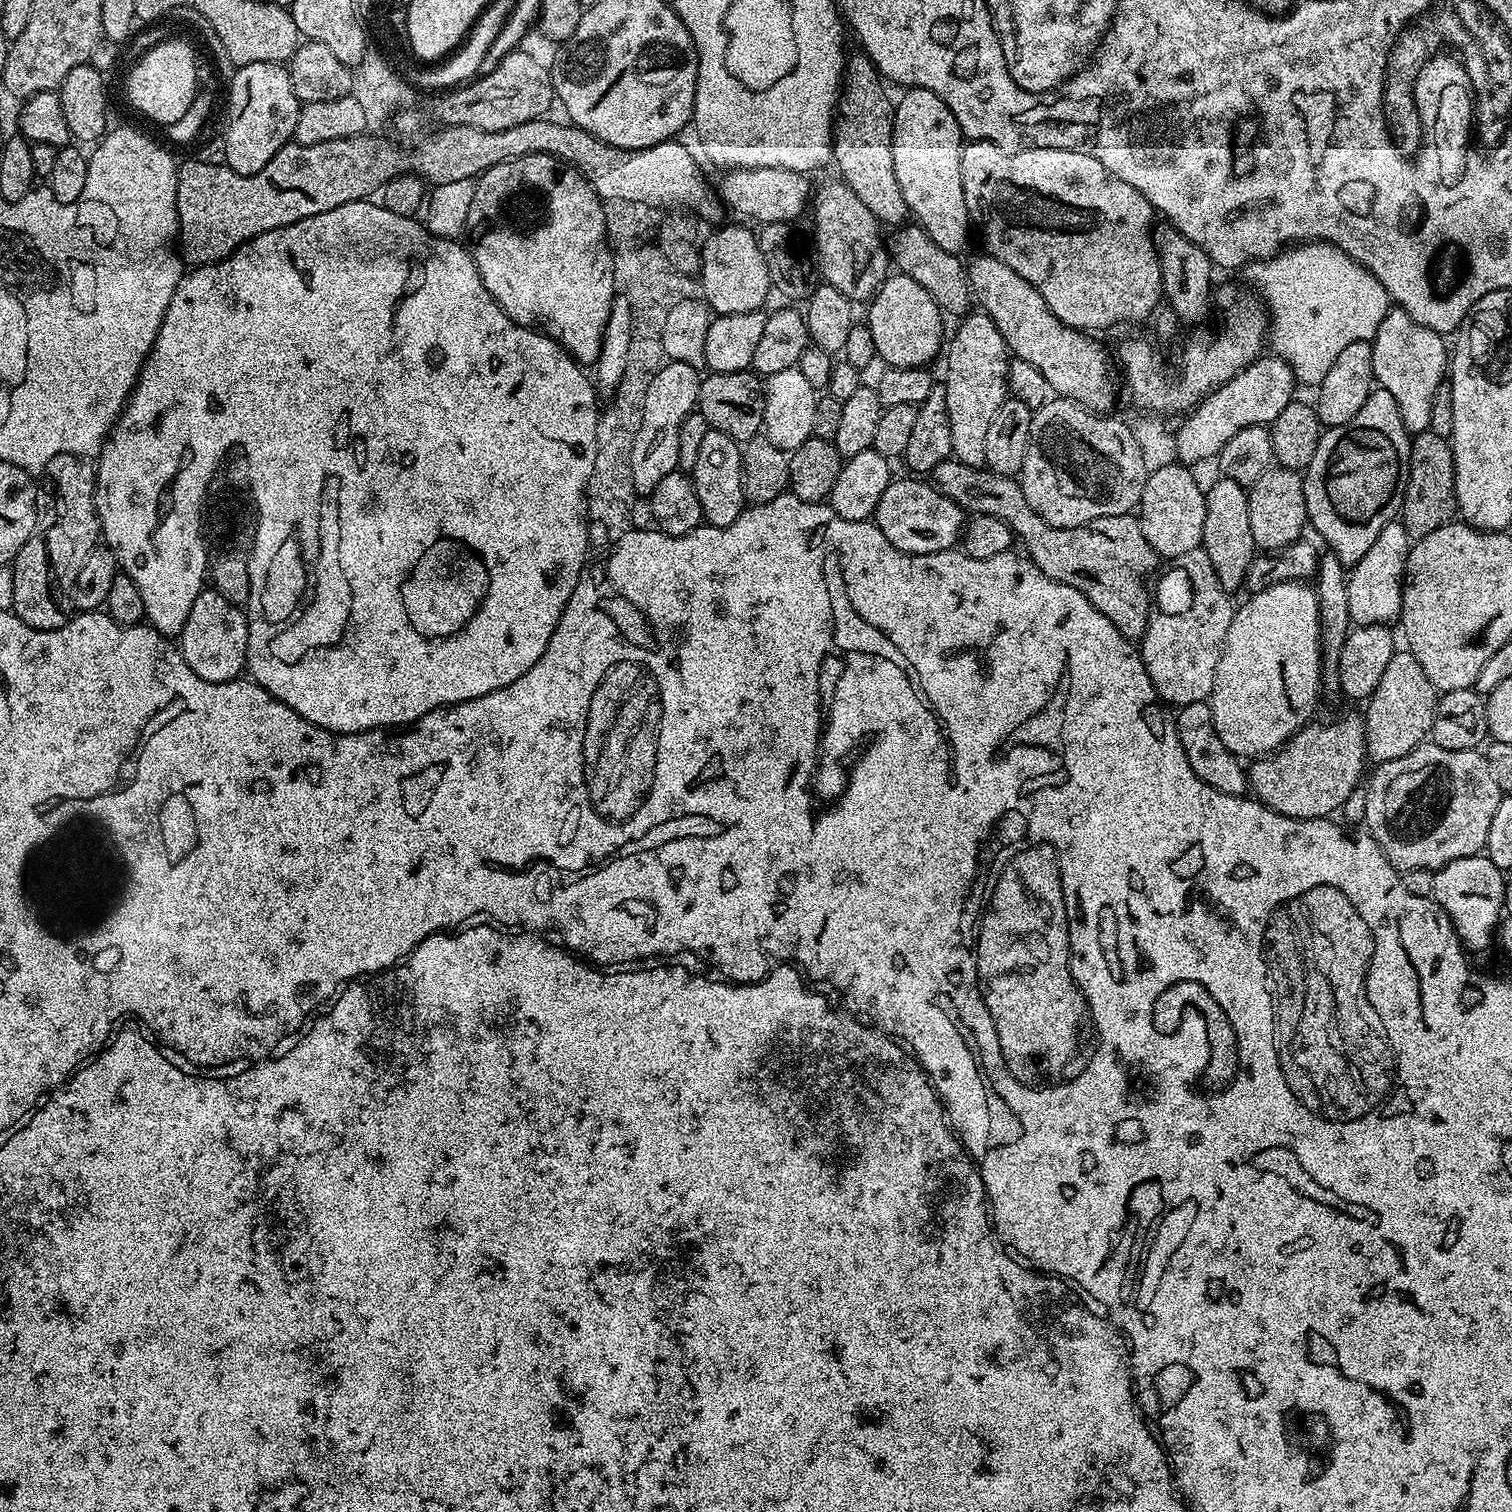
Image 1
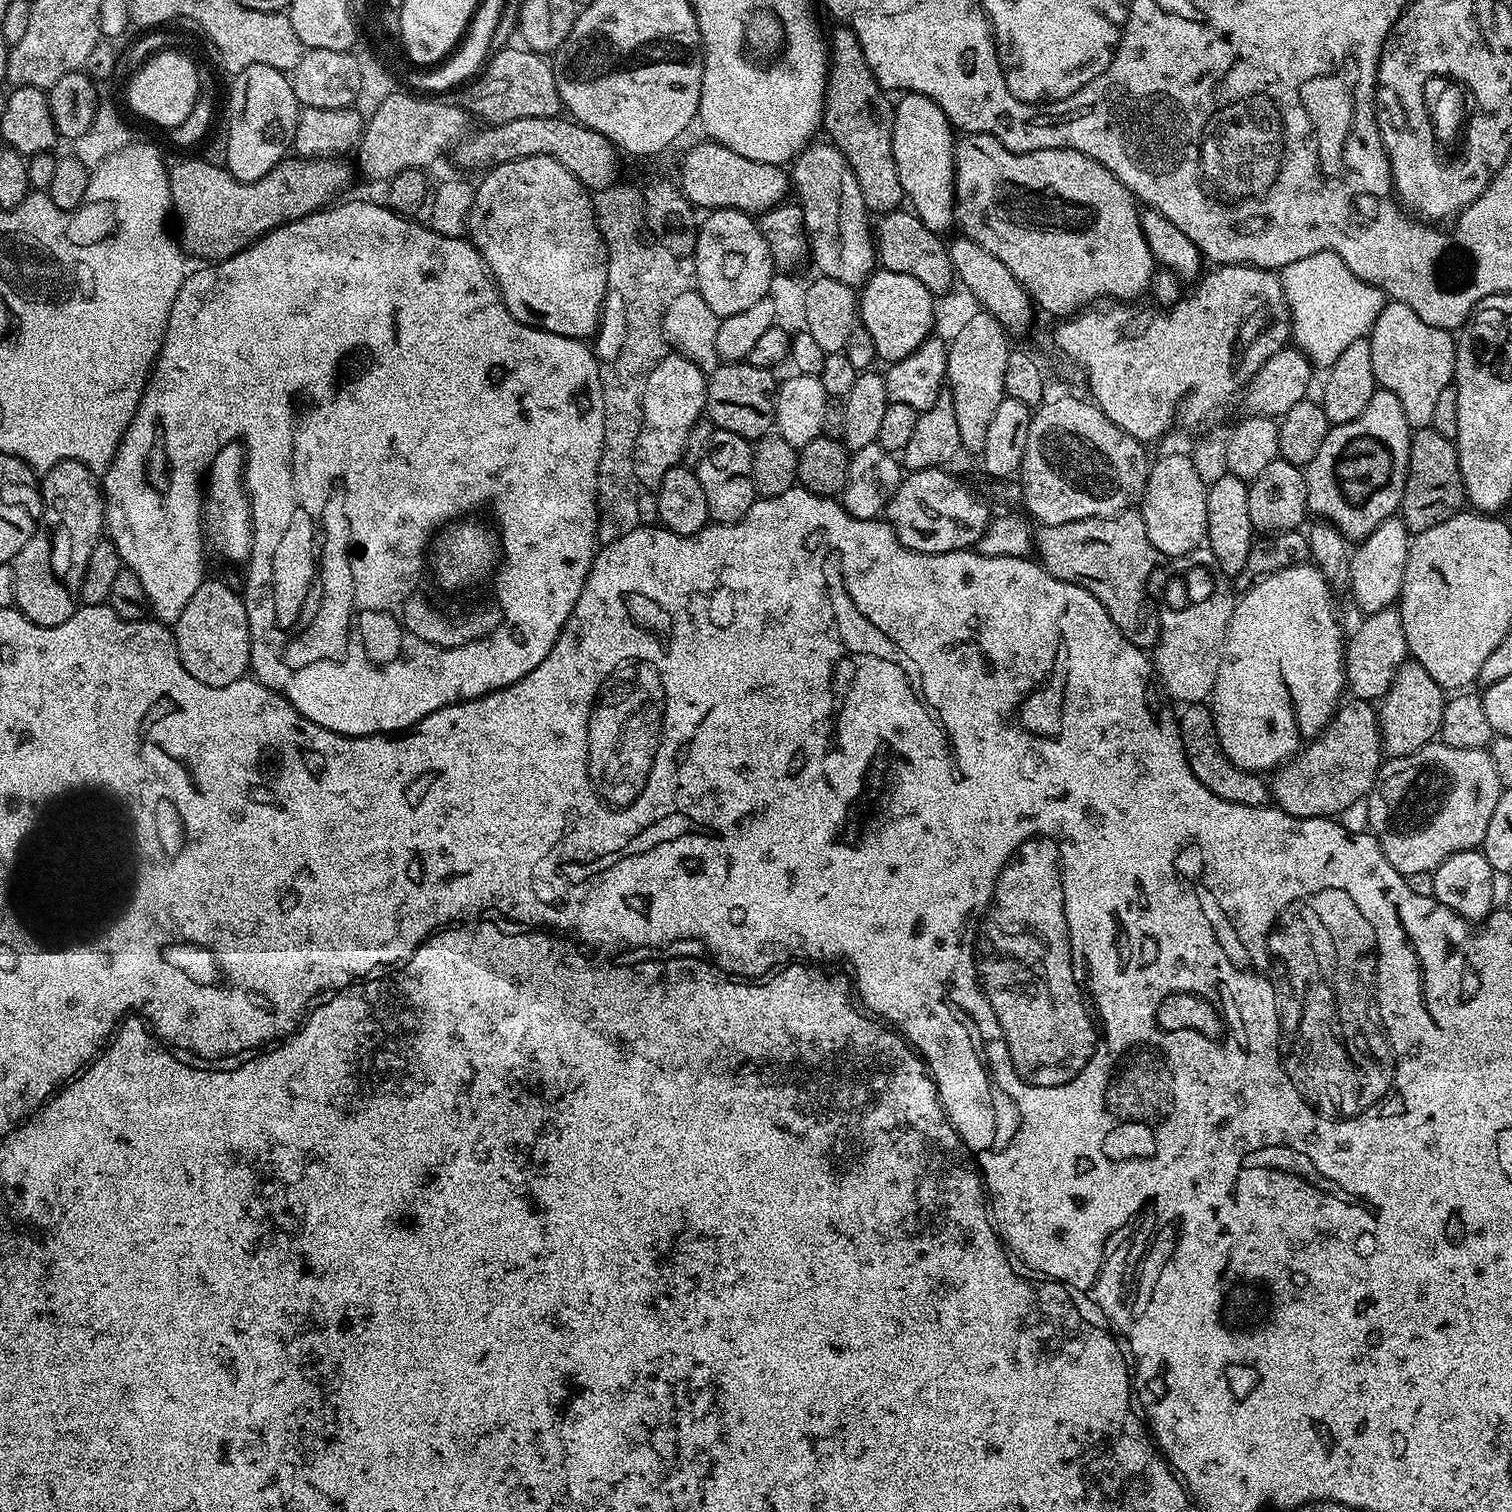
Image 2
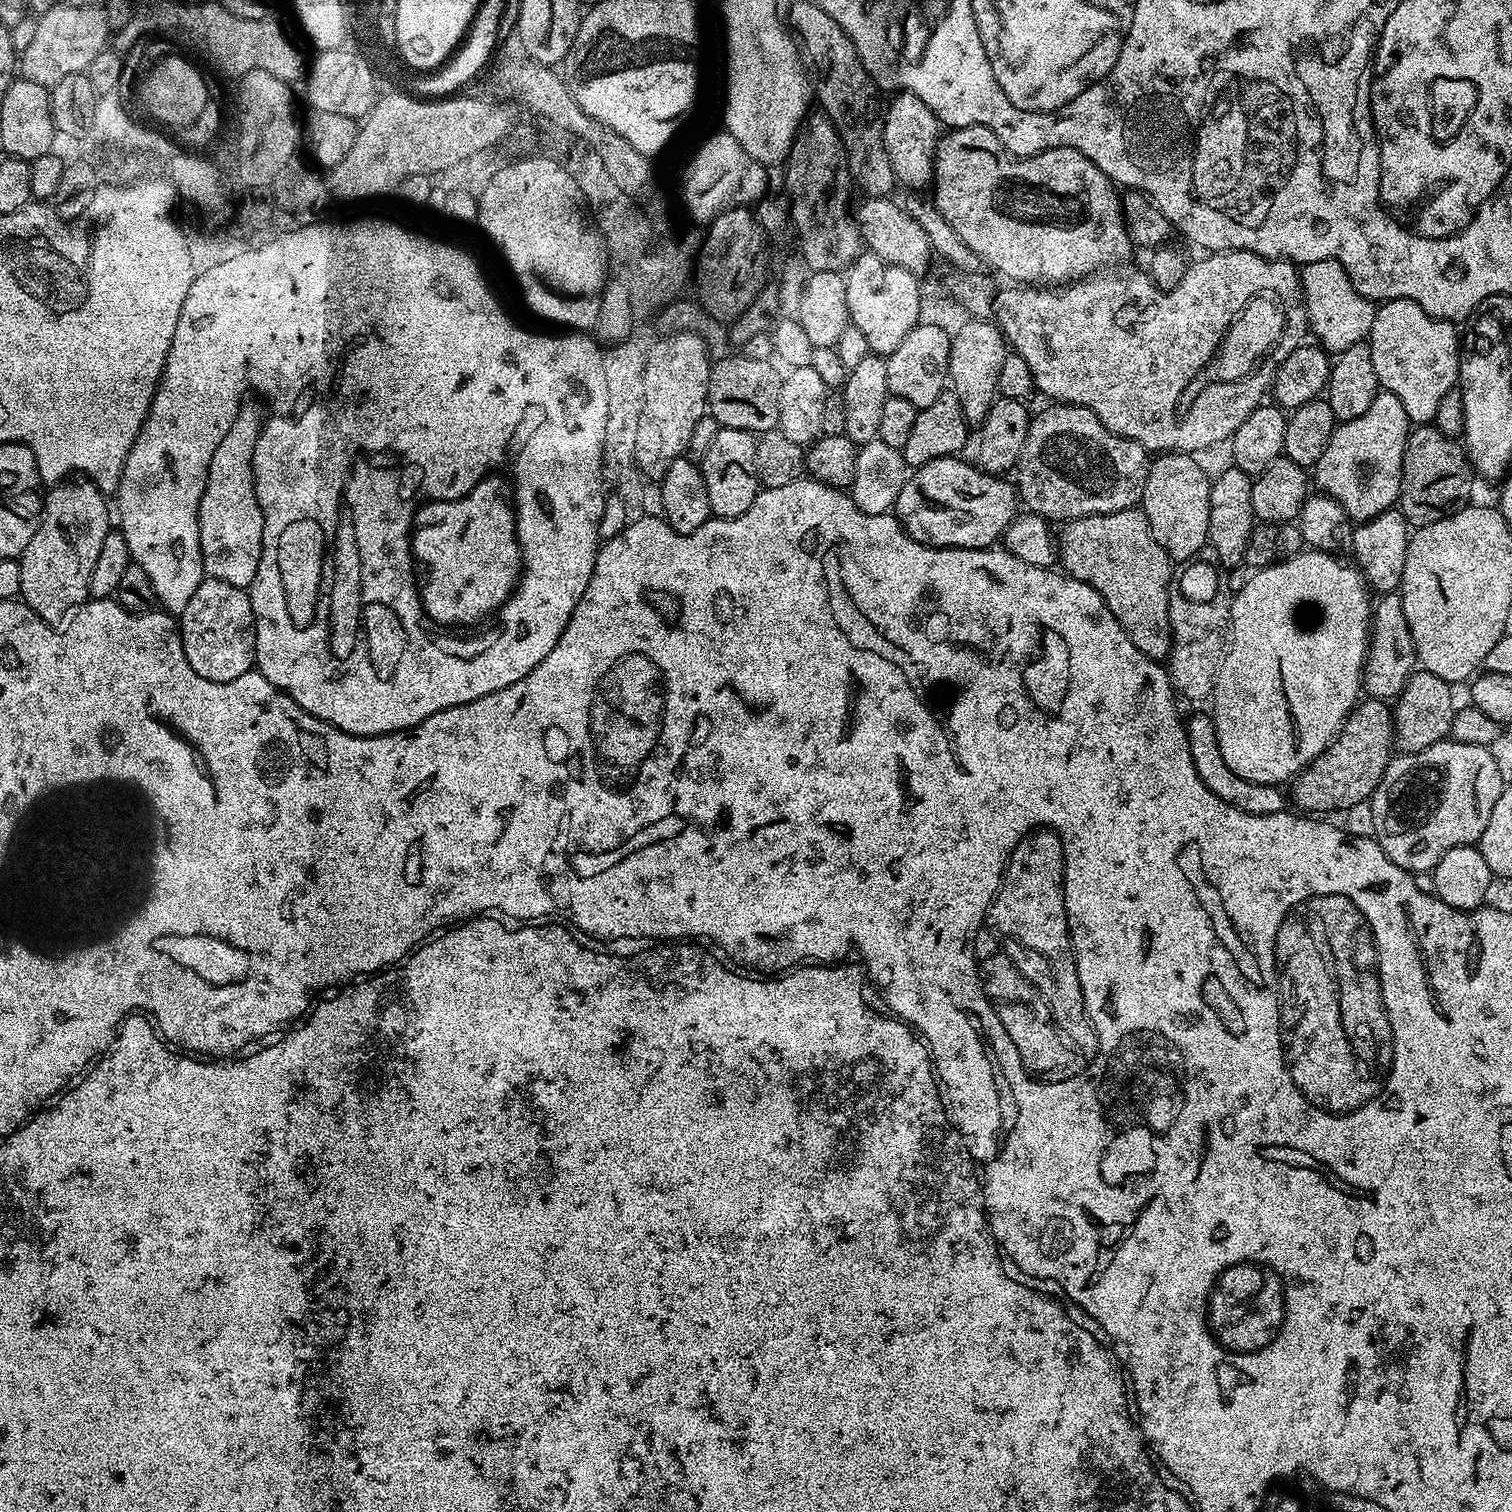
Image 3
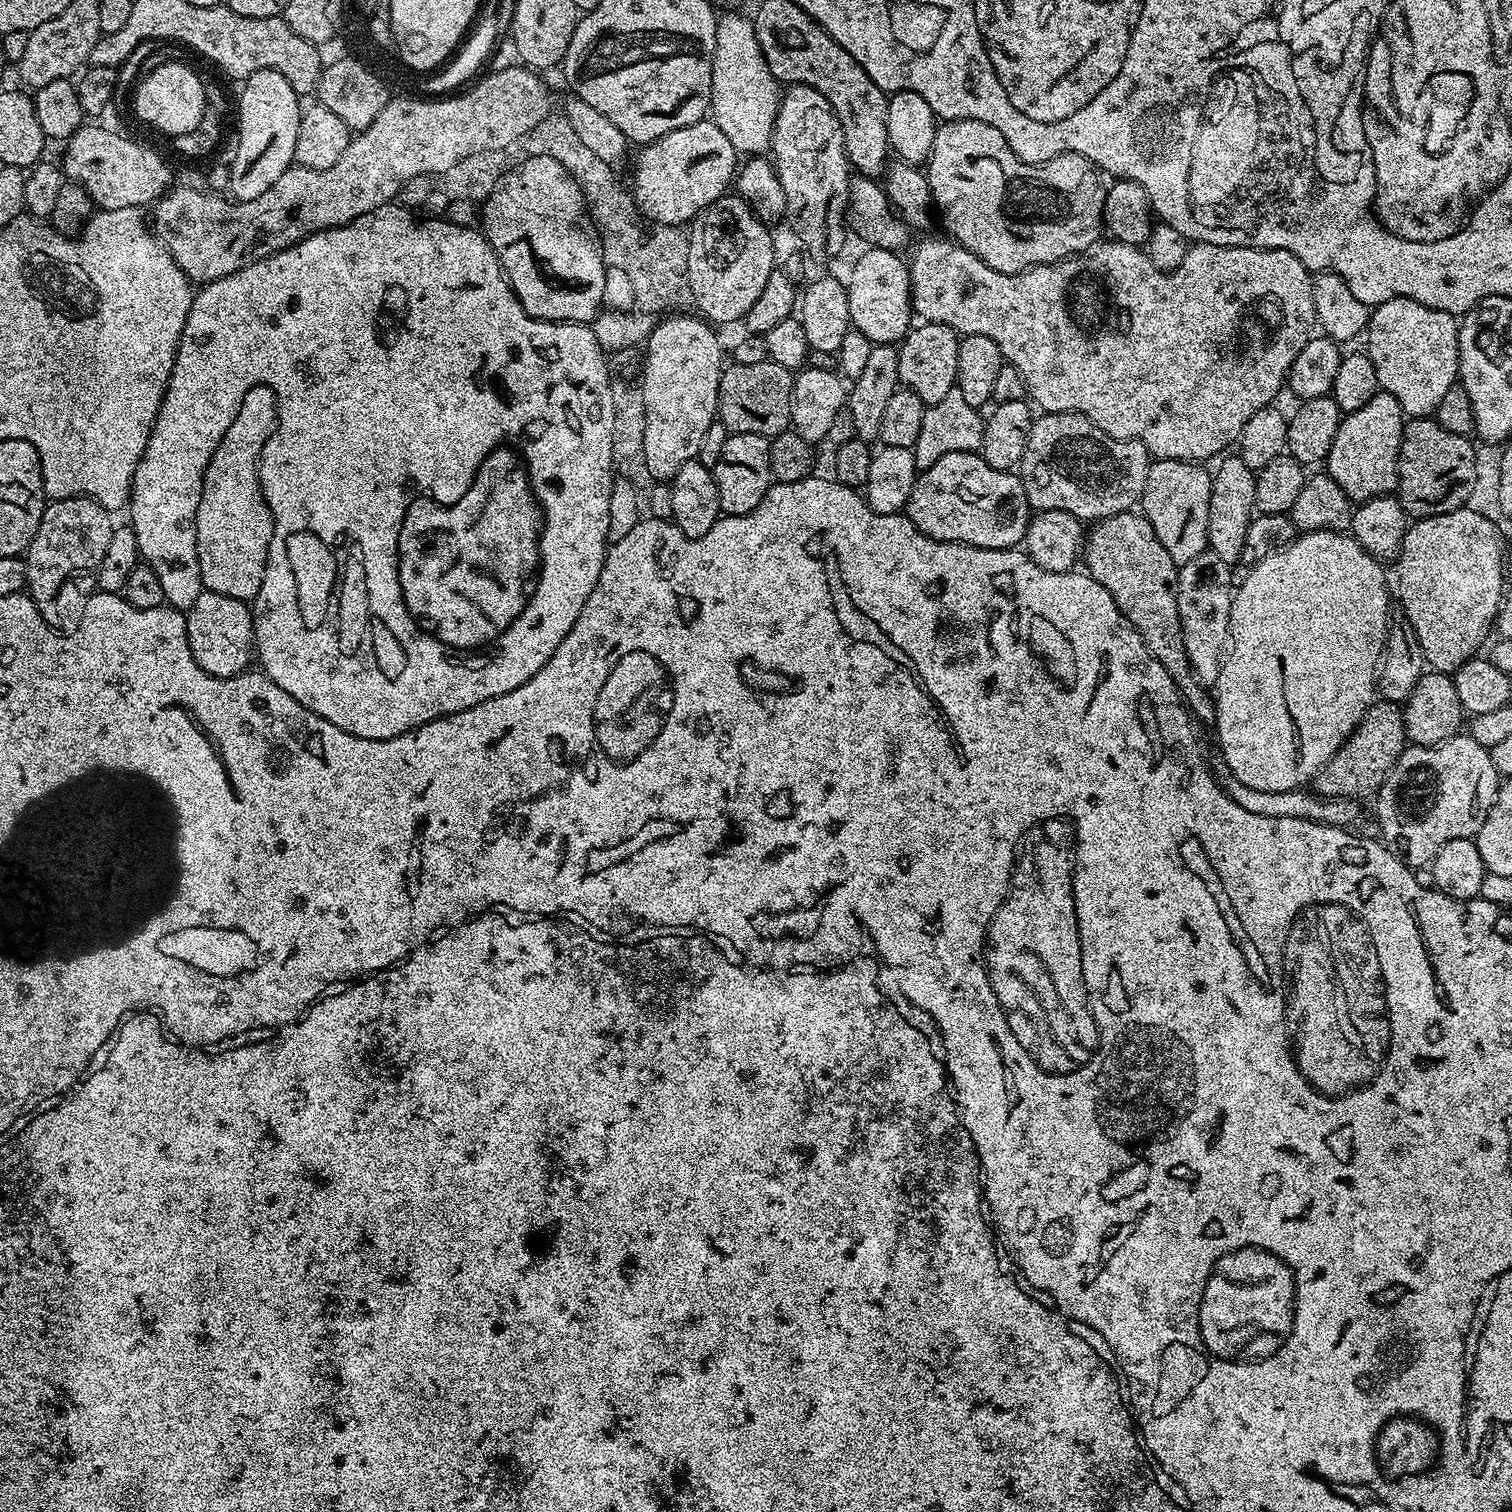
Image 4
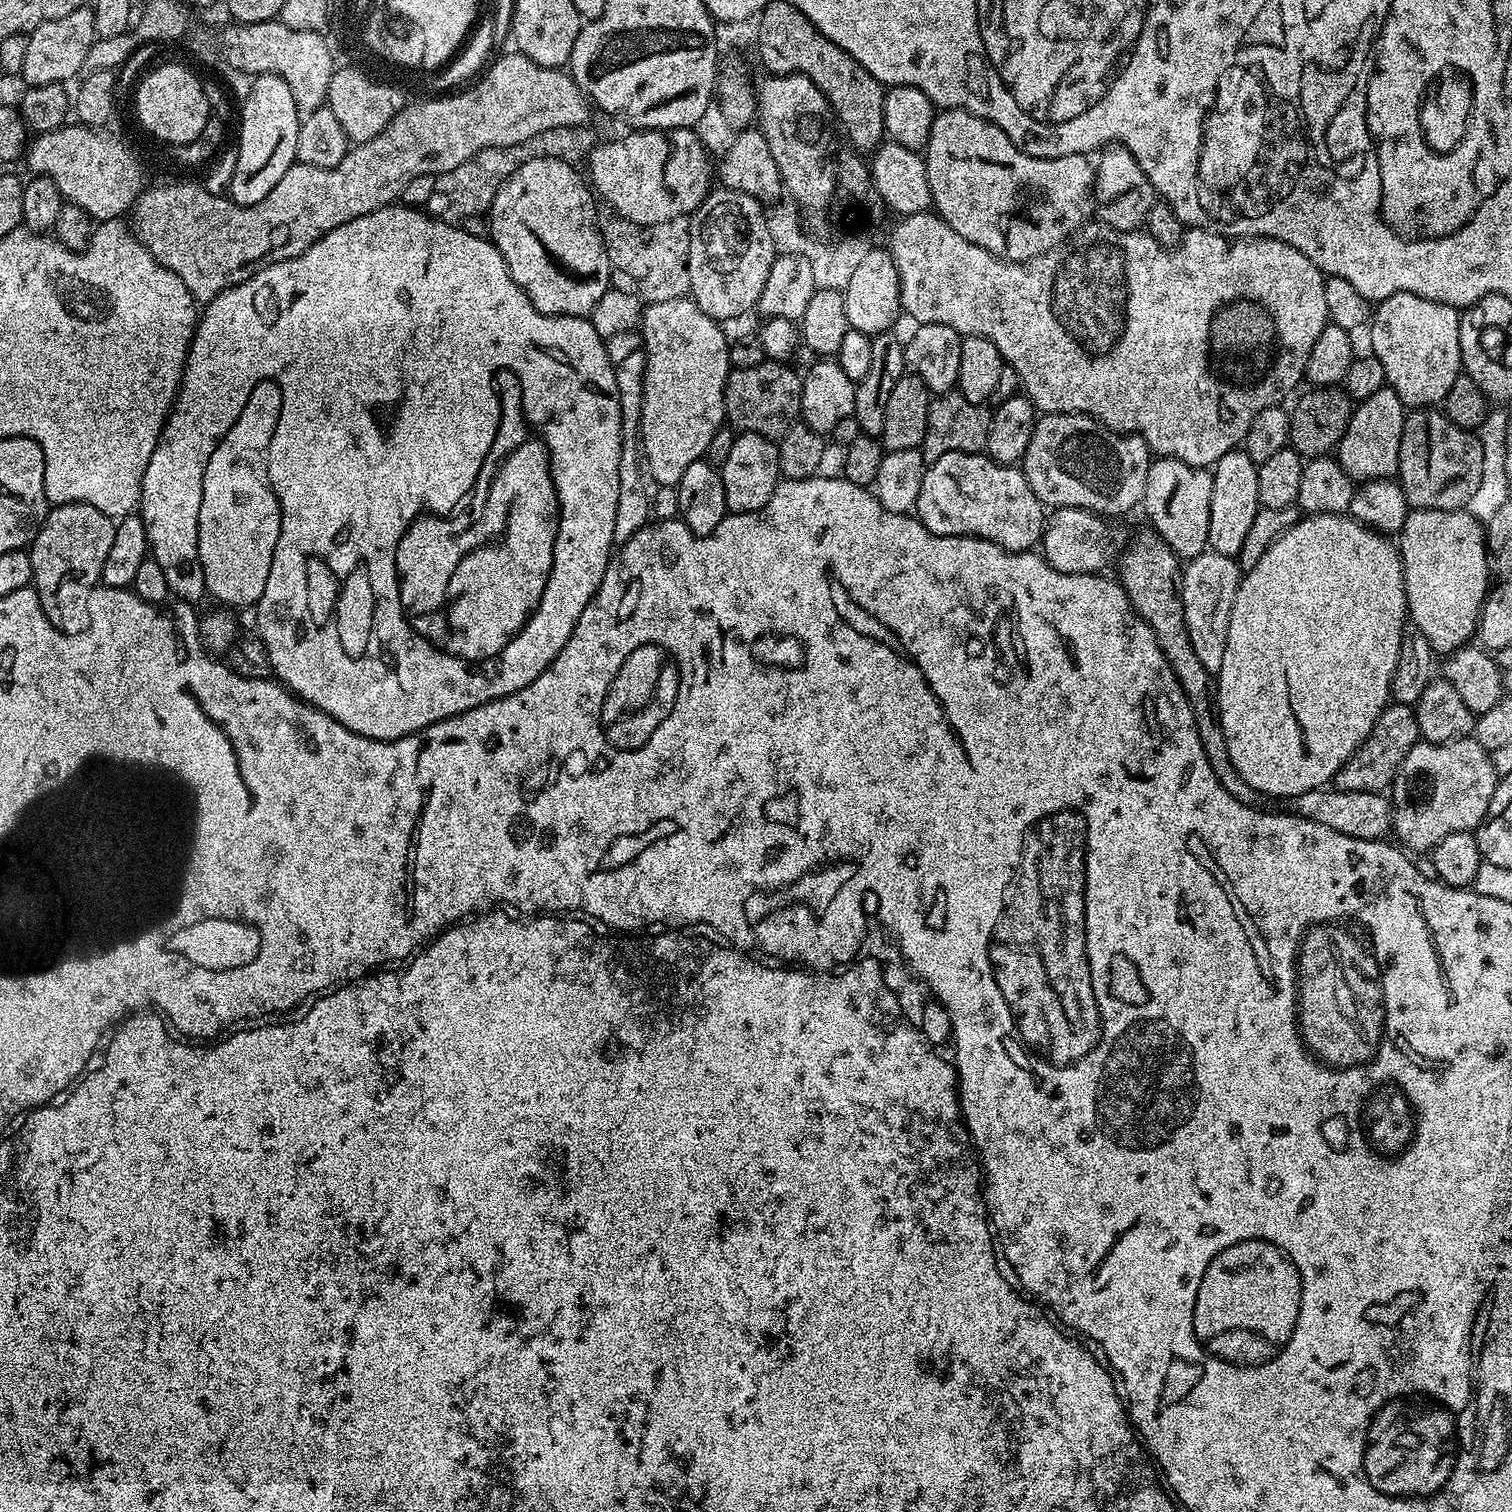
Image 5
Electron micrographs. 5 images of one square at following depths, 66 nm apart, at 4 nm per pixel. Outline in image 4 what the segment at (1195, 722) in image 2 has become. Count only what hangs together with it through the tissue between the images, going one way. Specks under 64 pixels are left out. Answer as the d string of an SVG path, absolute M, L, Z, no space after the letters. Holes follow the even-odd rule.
M1222 758L1213 759L1210 764L1211 775L1215 776L1220 787L1242 810L1250 814L1262 814L1262 818L1298 818L1319 824L1329 824L1335 828L1348 828L1360 816L1361 801L1350 798L1330 798L1319 796L1314 790L1296 788L1294 790L1254 790L1254 786L1246 786L1246 782L1238 782L1234 774L1226 766Z

